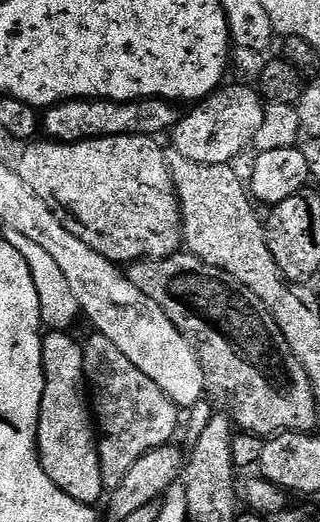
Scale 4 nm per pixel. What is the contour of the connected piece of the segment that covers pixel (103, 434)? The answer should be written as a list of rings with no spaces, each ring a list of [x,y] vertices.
[[[110,369],[103,373],[90,373],[85,378],[89,390],[89,405],[97,422],[97,444],[101,479],[108,490],[113,490],[125,479],[125,475],[137,463],[137,459],[162,445],[168,444],[179,425],[180,410],[167,398],[165,391],[144,375],[142,371],[127,373],[116,370],[117,377]]]

